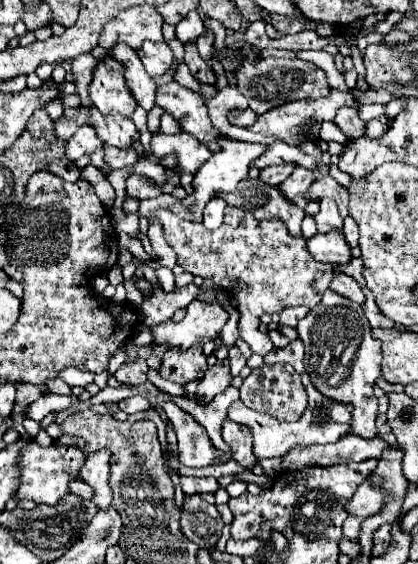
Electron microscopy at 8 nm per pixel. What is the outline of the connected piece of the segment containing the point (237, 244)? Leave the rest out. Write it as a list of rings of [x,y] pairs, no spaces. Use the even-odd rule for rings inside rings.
[[[227,207],[223,225],[209,231],[199,223],[175,217],[167,209],[159,209],[155,215],[163,223],[165,241],[177,253],[177,263],[195,277],[213,281],[223,293],[233,293],[231,297],[237,299],[240,314],[239,337],[254,354],[265,355],[274,347],[269,334],[258,330],[263,313],[279,313],[293,305],[311,309],[321,301],[333,279],[333,265],[315,261],[307,251],[305,239],[289,235],[287,227],[277,219],[255,219],[243,209]]]

